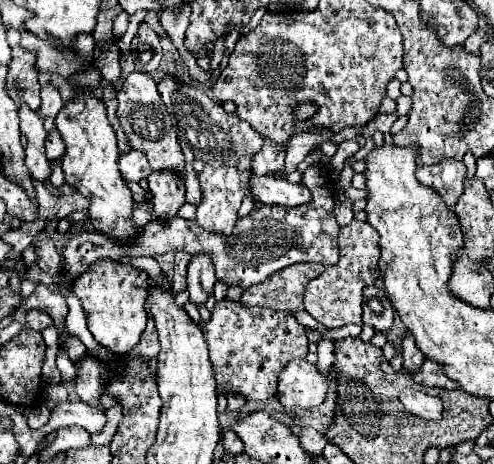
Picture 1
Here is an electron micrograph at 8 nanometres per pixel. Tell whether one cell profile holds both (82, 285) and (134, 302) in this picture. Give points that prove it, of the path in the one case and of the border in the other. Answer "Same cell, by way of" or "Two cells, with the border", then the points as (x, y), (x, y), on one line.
Same cell, by way of (96, 292), (125, 299)

